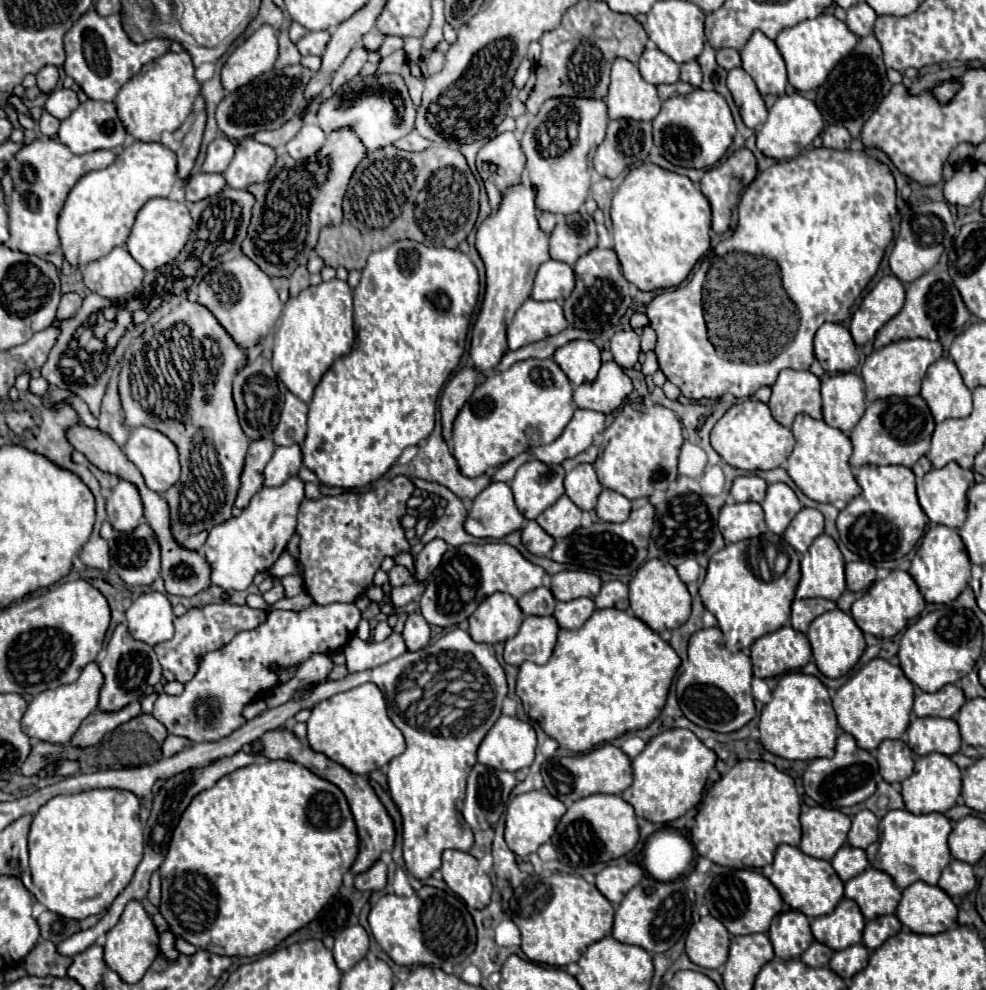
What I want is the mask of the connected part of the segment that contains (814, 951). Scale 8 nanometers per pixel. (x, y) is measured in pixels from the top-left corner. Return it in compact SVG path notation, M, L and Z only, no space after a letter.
M813 942L805 952L803 952L803 962L813 966L813 968L821 968L821 966L827 966L829 960L833 956L833 950L821 942Z

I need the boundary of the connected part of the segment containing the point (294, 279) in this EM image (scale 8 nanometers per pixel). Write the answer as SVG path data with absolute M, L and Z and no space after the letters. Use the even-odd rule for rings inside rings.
M299 266L299 270L295 270L295 274L291 274L289 278L289 296L299 294L307 286L309 286L309 272L305 266Z

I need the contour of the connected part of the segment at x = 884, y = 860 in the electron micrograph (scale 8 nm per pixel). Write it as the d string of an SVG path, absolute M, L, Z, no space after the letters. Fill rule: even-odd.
M891 810L891 814L887 814L885 818L881 818L879 822L879 850L877 850L877 864L875 868L887 872L895 884L899 888L907 888L911 886L913 882L927 882L927 884L937 884L939 876L941 876L941 870L951 862L951 852L949 852L949 846L947 846L947 836L951 832L951 822L945 814L923 814L923 816L915 816L907 810Z

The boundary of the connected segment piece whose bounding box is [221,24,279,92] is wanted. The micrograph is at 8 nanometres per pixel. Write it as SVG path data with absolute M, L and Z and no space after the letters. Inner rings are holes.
M263 24L253 36L249 36L225 62L221 70L221 82L225 90L237 90L259 74L273 70L279 56L277 32Z

